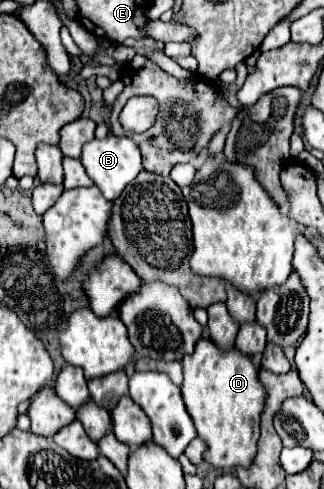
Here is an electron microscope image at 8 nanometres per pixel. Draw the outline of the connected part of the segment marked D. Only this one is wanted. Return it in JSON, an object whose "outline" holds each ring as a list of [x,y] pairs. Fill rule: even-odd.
{"outline":[[[253,321],[241,325],[239,335],[235,339],[235,347],[221,349],[211,341],[211,337],[201,335],[201,339],[195,345],[195,353],[183,357],[181,361],[185,377],[181,385],[183,401],[195,423],[197,435],[207,443],[205,461],[213,467],[249,467],[257,453],[257,417],[261,417],[265,409],[265,389],[259,381],[259,369],[251,357],[259,357],[265,345],[267,331],[263,329],[263,325],[259,325],[259,321]]]}

